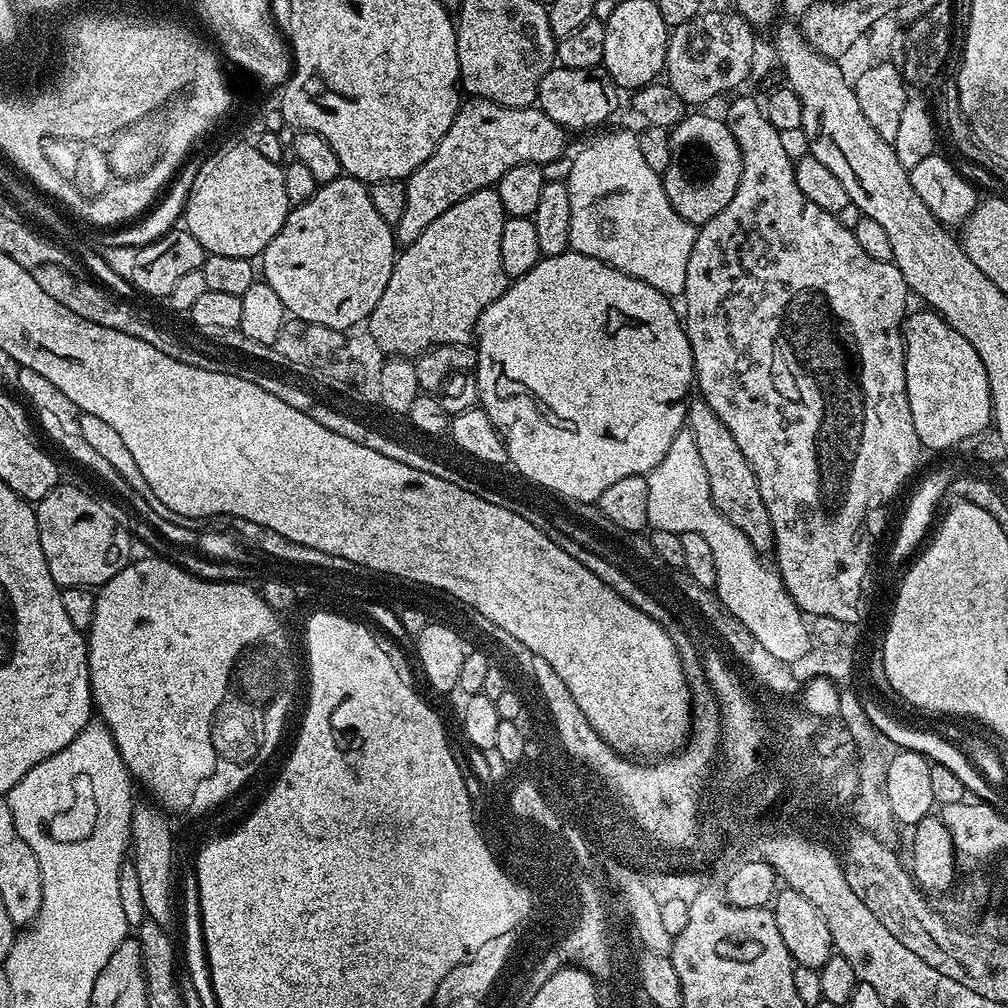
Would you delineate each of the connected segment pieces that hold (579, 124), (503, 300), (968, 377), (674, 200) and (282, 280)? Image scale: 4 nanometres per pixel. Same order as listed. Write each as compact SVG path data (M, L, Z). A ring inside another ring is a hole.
M553 66L538 86L536 104L540 111L546 114L546 118L558 122L558 126L575 134L575 132L584 132L587 128L596 128L599 124L606 123L616 108L616 95L618 95L616 84L603 67L561 68Z
M569 250L557 256L543 257L534 266L534 270L515 277L508 289L497 300L490 302L486 310L482 310L474 333L474 347L477 350L474 375L480 391L479 403L500 431L511 467L519 475L566 499L591 504L599 501L602 490L607 490L613 482L619 482L627 476L642 476L652 472L654 466L666 458L670 442L674 442L678 430L685 427L689 406L688 391L693 391L696 371L681 313L677 305L675 308L672 304L675 303L654 290L654 286L646 286L646 282L630 278L630 274L622 274L622 270L606 262L598 262L598 258Z
M923 310L924 312L909 311L904 318L904 361L906 362L906 394L910 398L910 418L914 418L914 430L918 430L918 438L925 449L933 448L936 452L944 452L947 448L955 449L970 434L978 434L986 430L993 423L992 415L992 391L986 378L986 366L982 366L982 358L978 358L978 350L958 334L958 330L951 328L938 312Z
M703 114L685 115L684 119L678 122L675 128L669 131L670 138L670 166L662 174L666 198L670 198L670 206L686 218L686 222L697 226L704 224L718 210L723 210L734 198L734 190L738 190L738 182L742 174L742 154L738 142L734 142L734 134L724 125L723 119L708 117Z
M342 174L330 182L319 185L315 194L309 200L295 205L289 211L282 230L278 230L278 234L274 234L271 242L264 247L262 253L262 261L264 260L262 280L270 286L270 289L274 290L274 293L278 294L278 298L282 300L285 313L292 315L293 312L298 319L304 320L305 325L330 326L334 330L347 333L356 324L365 323L368 317L372 315L374 306L378 306L378 298L382 298L382 294L386 294L386 282L390 282L390 274L394 270L394 262L398 255L398 241L393 225L388 224L386 218L382 218L382 214L378 214L378 210L374 210L374 202L370 202L368 189L369 185L365 184L363 180L356 180L353 176L347 174Z

